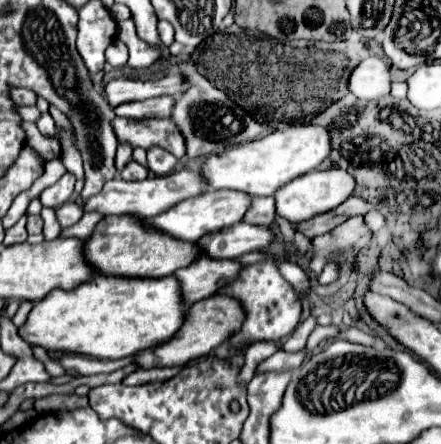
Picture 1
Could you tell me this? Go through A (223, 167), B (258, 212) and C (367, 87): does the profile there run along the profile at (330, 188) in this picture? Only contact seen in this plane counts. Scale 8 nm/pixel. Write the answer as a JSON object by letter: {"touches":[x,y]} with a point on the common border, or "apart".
{"A":{"touches":[294,179]},"B":{"touches":[275,205]},"C":"apart"}

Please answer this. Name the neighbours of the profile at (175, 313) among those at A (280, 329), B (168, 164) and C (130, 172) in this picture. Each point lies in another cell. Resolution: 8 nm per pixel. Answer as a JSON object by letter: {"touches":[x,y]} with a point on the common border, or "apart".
{"A":"apart","B":"apart","C":"apart"}

